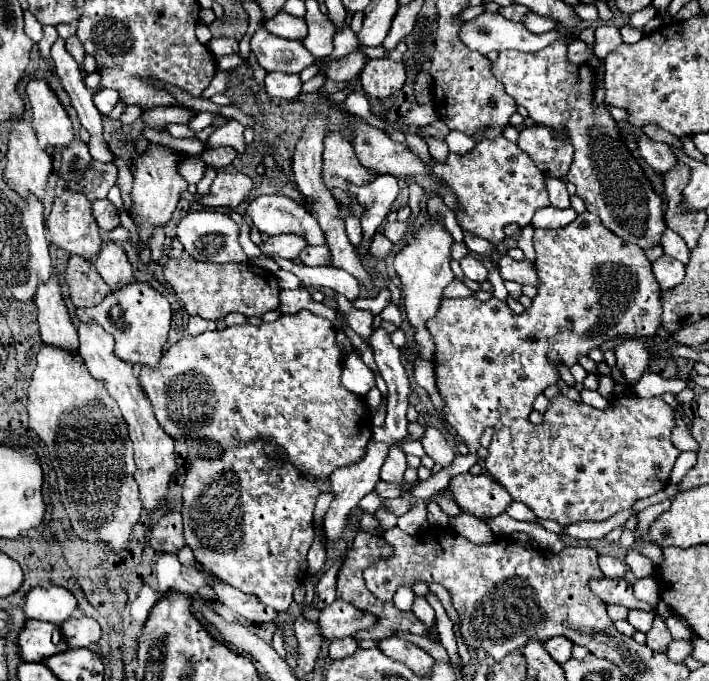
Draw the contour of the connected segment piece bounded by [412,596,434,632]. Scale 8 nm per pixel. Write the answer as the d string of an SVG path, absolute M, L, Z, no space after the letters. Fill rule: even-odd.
M416 596L412 610L414 610L416 618L420 618L428 626L428 632L432 632L432 624L434 624L434 610L432 610L432 606L422 596Z

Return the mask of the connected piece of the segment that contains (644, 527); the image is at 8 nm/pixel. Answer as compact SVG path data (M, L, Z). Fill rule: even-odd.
M664 500L664 502L658 502L658 504L652 504L652 506L648 506L646 510L642 510L640 514L638 514L638 528L636 528L636 534L642 538L642 540L646 540L646 542L650 542L648 540L648 526L660 516L660 512L666 512L670 508L670 500Z

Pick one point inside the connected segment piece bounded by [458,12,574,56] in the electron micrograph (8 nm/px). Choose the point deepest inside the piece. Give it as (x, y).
(489, 31)

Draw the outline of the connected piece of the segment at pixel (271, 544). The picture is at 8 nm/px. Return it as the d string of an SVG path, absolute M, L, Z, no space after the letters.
M248 442L248 444L242 444L238 448L230 448L230 450L224 450L222 458L216 458L216 460L194 460L188 474L186 474L186 480L184 480L184 486L182 486L182 496L184 496L184 504L182 504L182 520L184 520L184 538L186 538L186 544L192 548L196 560L208 568L212 574L216 574L218 578L226 580L228 584L232 584L234 588L242 590L244 594L252 594L256 596L262 604L266 606L272 606L274 610L278 612L286 612L292 604L292 592L306 580L306 570L308 570L308 562L306 562L306 554L308 554L308 548L312 546L312 540L314 540L314 520L312 520L312 514L314 514L314 506L316 506L316 498L320 494L320 490L316 488L316 484L312 480L308 480L306 476L302 478L302 474L294 468L294 464L288 464L288 462L280 462L280 460L270 460L264 450L262 450L262 442Z

